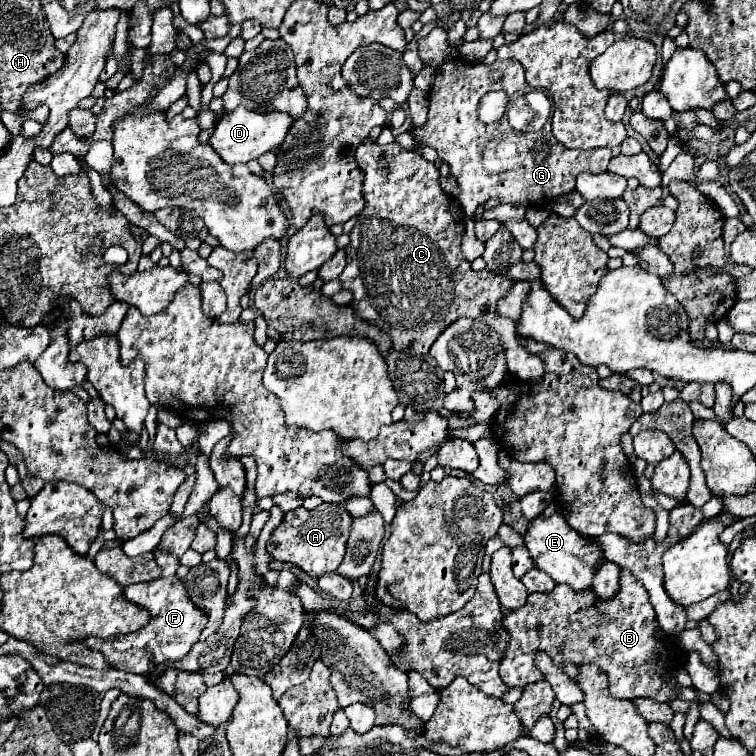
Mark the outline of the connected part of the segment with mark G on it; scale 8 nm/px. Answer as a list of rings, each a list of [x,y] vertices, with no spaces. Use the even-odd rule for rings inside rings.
[[[457,58],[457,60],[445,62],[445,66],[441,66],[441,68],[435,72],[435,82],[433,82],[433,88],[431,88],[431,92],[429,92],[429,116],[427,116],[427,124],[425,124],[423,128],[415,128],[415,136],[417,136],[423,144],[427,144],[427,146],[435,148],[435,150],[437,150],[437,154],[439,154],[439,158],[451,166],[451,176],[455,176],[455,178],[457,178],[457,182],[459,182],[459,186],[461,186],[459,202],[461,202],[461,206],[463,206],[463,210],[465,210],[465,214],[467,214],[467,216],[473,216],[473,214],[475,214],[475,210],[477,210],[481,204],[485,204],[489,198],[497,198],[501,204],[515,204],[515,206],[547,206],[547,204],[555,202],[559,196],[565,196],[565,194],[569,194],[569,192],[573,192],[573,190],[575,190],[575,178],[577,178],[577,174],[581,174],[581,172],[601,174],[601,172],[605,172],[605,170],[607,170],[609,160],[611,160],[611,150],[609,150],[609,148],[569,150],[569,148],[561,146],[557,140],[553,140],[553,134],[551,134],[551,122],[547,122],[547,124],[545,124],[539,132],[533,132],[533,134],[515,132],[515,130],[507,124],[505,116],[503,116],[503,120],[497,120],[495,124],[483,124],[483,122],[479,122],[479,120],[477,120],[475,110],[477,110],[479,100],[481,100],[483,94],[487,94],[487,86],[501,86],[503,90],[507,90],[507,92],[509,92],[509,98],[511,98],[511,100],[515,100],[517,96],[523,96],[523,94],[527,94],[529,90],[533,90],[532,88],[529,88],[529,84],[525,82],[525,78],[523,78],[523,66],[521,66],[519,62],[513,62],[513,60],[495,60],[495,62],[489,64],[489,66],[485,66],[485,64],[465,62],[465,60]],[[491,72],[501,72],[501,80],[491,82]]]

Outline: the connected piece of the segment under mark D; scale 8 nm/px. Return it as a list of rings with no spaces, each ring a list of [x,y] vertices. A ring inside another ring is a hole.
[[[237,108],[233,112],[225,112],[219,118],[219,122],[209,138],[209,144],[227,164],[249,162],[249,160],[259,158],[265,152],[275,150],[281,144],[281,140],[285,138],[291,124],[293,124],[293,118],[289,118],[289,114],[281,114],[277,110],[275,112],[255,112],[255,110],[247,110],[247,108]]]

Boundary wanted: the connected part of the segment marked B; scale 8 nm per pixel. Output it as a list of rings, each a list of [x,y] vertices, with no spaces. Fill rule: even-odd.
[[[621,570],[621,590],[613,600],[601,600],[599,596],[593,594],[593,590],[575,592],[565,584],[557,584],[551,594],[541,594],[541,592],[529,594],[521,610],[513,610],[507,616],[503,616],[503,626],[509,630],[511,640],[501,660],[499,674],[509,688],[543,680],[541,672],[533,664],[533,650],[545,650],[555,664],[563,664],[563,662],[575,664],[575,666],[589,664],[589,662],[597,664],[609,678],[609,694],[613,698],[631,700],[631,698],[643,696],[643,698],[653,698],[657,702],[667,702],[669,698],[675,698],[675,690],[665,686],[657,676],[665,674],[667,678],[671,678],[671,682],[675,682],[671,672],[673,668],[679,666],[679,652],[673,646],[663,646],[653,636],[657,622],[655,622],[655,610],[649,602],[649,594],[645,586],[637,582],[627,570]]]

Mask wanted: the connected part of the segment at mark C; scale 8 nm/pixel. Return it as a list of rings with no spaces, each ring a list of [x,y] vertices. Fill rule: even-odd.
[[[365,138],[357,146],[355,160],[357,164],[361,164],[361,170],[365,174],[363,198],[367,202],[367,208],[357,214],[357,224],[349,234],[351,242],[345,248],[347,266],[339,276],[341,288],[353,294],[353,312],[361,320],[373,322],[375,326],[381,326],[381,330],[389,332],[391,342],[397,350],[411,348],[417,354],[427,354],[437,336],[457,318],[481,320],[491,326],[501,338],[501,346],[505,346],[507,368],[511,370],[511,374],[517,374],[517,378],[523,380],[537,380],[539,376],[543,376],[543,362],[519,344],[519,340],[515,338],[513,322],[501,318],[495,312],[497,300],[505,296],[513,280],[509,280],[507,276],[497,276],[489,270],[475,272],[463,258],[461,236],[465,232],[465,214],[461,206],[457,208],[457,202],[441,190],[437,166],[423,160],[417,152],[399,146],[397,142],[379,146],[371,138]]]

